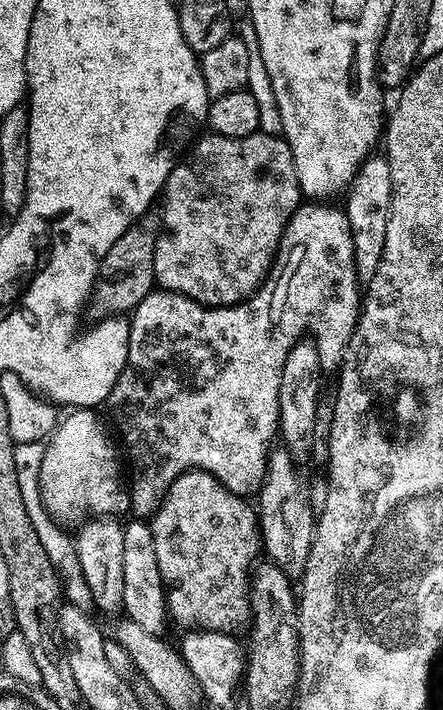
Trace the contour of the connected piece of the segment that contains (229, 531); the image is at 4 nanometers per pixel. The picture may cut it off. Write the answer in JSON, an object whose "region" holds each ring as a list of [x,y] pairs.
{"region":[[[190,471],[184,472],[170,486],[170,490],[164,496],[164,501],[160,503],[160,507],[152,513],[150,523],[152,525],[152,533],[154,534],[154,555],[158,558],[158,570],[162,574],[162,582],[166,599],[168,601],[168,614],[173,621],[177,620],[184,630],[199,630],[224,632],[236,634],[239,628],[247,629],[252,618],[252,598],[250,595],[250,573],[253,571],[254,565],[257,563],[258,557],[262,552],[262,541],[260,539],[260,526],[258,523],[258,512],[255,507],[252,508],[247,499],[243,496],[236,496],[226,486],[222,486],[212,477],[209,472]]]}

